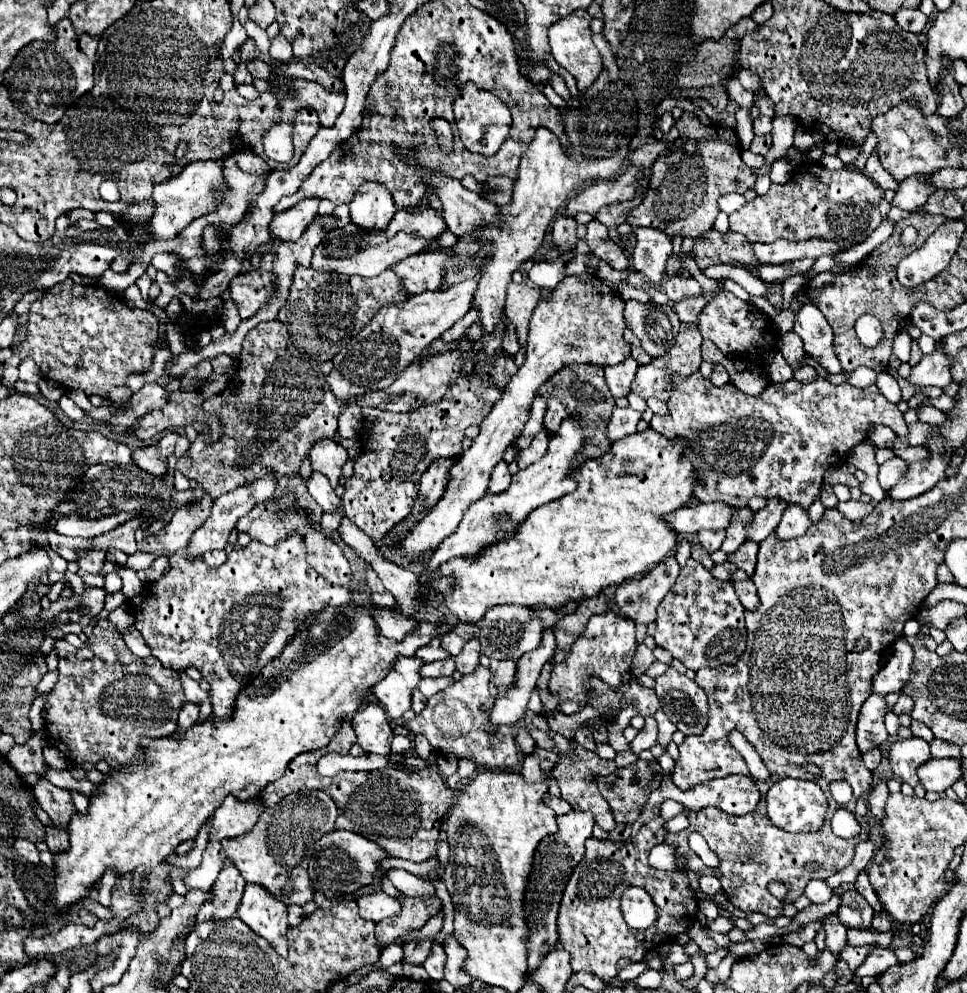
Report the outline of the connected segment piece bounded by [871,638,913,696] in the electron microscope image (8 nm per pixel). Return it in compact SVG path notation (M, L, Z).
M899 638L893 644L893 656L887 660L885 668L881 668L881 672L875 674L875 678L871 680L871 694L887 696L891 692L901 692L907 684L911 662L913 662L913 650L903 638Z

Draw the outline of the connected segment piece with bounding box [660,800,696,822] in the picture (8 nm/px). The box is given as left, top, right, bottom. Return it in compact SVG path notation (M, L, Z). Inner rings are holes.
M666 800L661 805L660 815L661 818L663 818L663 820L665 820L666 822L670 821L675 816L681 813L686 814L688 817L696 815L696 813L688 811L683 805L673 800Z

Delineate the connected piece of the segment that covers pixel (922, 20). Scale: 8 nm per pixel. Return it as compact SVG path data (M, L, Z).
M899 8L893 18L905 32L913 34L919 34L927 24L927 16L919 8Z

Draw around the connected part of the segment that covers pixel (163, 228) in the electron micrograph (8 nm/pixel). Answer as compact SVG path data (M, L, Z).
M195 160L183 168L183 172L175 178L169 178L155 186L153 200L155 200L155 214L151 222L143 228L141 224L131 228L131 234L137 242L147 242L153 238L167 240L175 238L183 228L187 228L195 218L211 214L219 208L219 202L227 196L229 186L223 178L223 160Z

